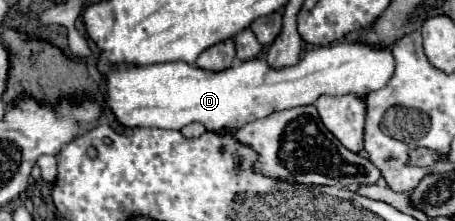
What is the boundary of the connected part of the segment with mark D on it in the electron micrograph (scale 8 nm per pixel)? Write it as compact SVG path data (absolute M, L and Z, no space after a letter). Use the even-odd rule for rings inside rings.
M335 43L329 47L315 47L307 51L297 65L285 67L285 69L271 69L263 59L249 59L239 61L233 67L211 73L203 71L199 67L193 67L185 61L173 61L173 63L153 63L153 65L141 65L141 67L121 67L105 75L105 101L117 121L123 127L135 129L135 127L159 127L159 129L183 129L185 125L199 121L207 129L219 129L225 127L231 131L231 137L237 129L241 129L247 123L253 123L257 119L263 119L271 115L273 111L311 105L321 95L345 95L345 93L357 93L365 97L371 91L381 89L389 77L393 75L393 55L389 49L377 49L363 43Z

